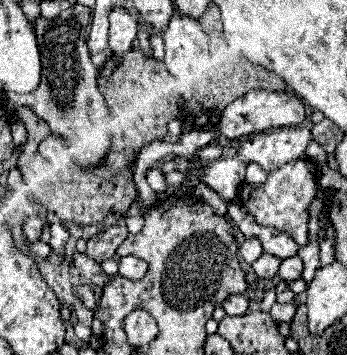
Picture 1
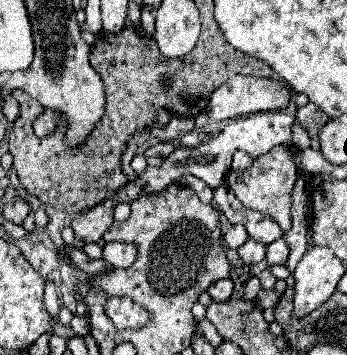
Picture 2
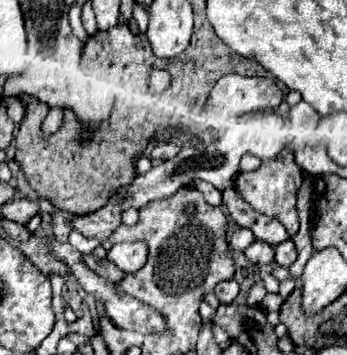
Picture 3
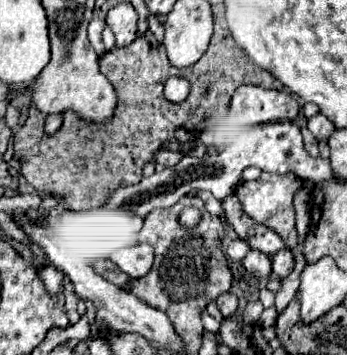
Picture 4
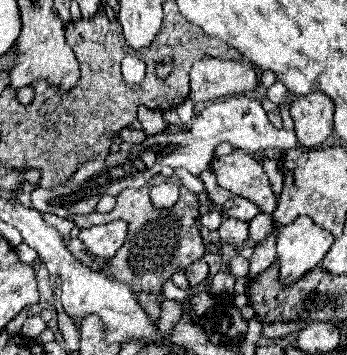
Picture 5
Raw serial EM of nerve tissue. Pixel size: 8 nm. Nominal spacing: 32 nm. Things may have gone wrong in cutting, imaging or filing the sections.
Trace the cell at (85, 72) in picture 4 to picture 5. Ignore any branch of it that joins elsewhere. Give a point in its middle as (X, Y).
(44, 51)

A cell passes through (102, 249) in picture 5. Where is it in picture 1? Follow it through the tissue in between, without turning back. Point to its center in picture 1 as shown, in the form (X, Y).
(133, 268)

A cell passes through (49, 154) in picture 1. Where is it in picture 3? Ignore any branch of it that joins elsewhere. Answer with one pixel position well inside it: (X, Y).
(53, 124)

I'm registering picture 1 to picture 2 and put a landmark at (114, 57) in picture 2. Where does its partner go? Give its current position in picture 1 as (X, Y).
(121, 78)

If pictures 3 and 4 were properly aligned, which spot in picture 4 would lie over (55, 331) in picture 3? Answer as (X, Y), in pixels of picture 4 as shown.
(47, 338)

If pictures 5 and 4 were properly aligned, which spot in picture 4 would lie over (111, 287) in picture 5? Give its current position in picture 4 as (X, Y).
(149, 309)

